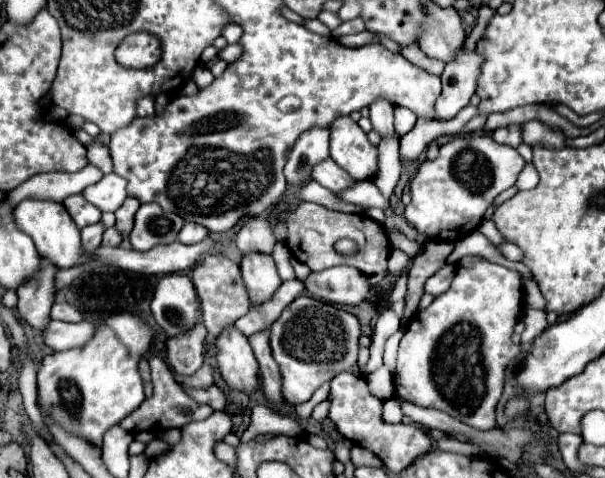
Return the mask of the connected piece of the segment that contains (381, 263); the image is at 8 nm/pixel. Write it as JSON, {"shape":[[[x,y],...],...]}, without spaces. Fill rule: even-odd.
{"shape":[[[297,203],[289,211],[281,213],[279,221],[287,227],[287,239],[285,239],[287,249],[291,251],[291,255],[297,261],[305,263],[311,271],[323,271],[323,269],[329,269],[335,265],[349,265],[349,267],[363,271],[365,275],[387,273],[387,257],[391,253],[387,231],[383,225],[375,223],[367,215],[339,213],[339,211],[331,211],[317,203]],[[343,237],[357,241],[357,245],[359,245],[357,255],[343,257],[333,251],[333,243]]]}

